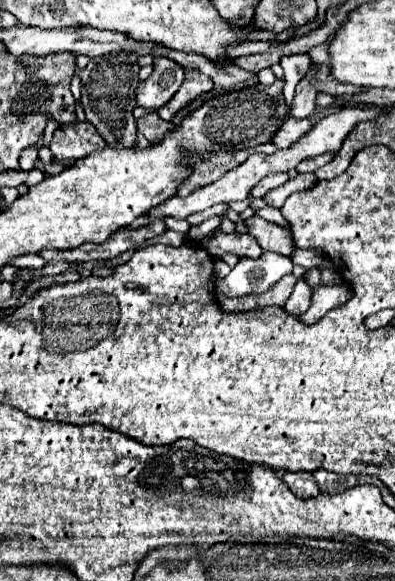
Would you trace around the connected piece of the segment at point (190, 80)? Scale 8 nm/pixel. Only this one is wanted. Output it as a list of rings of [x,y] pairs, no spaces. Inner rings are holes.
[[[187,69],[185,71],[185,81],[183,85],[179,87],[179,91],[171,97],[171,101],[167,105],[163,105],[157,113],[163,117],[163,119],[171,119],[183,105],[187,105],[189,101],[193,101],[195,97],[199,97],[201,93],[205,91],[211,91],[213,89],[213,81],[199,73],[199,69]]]

